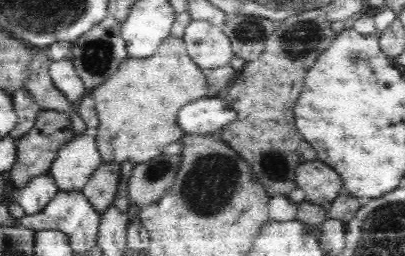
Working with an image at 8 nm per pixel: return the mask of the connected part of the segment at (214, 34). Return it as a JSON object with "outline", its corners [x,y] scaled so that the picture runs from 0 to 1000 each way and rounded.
{"outline":[[[474,78],[449,137],[469,219],[499,270],[533,270],[568,246],[578,223],[568,148],[553,129],[546,102],[523,98],[516,82]]]}

